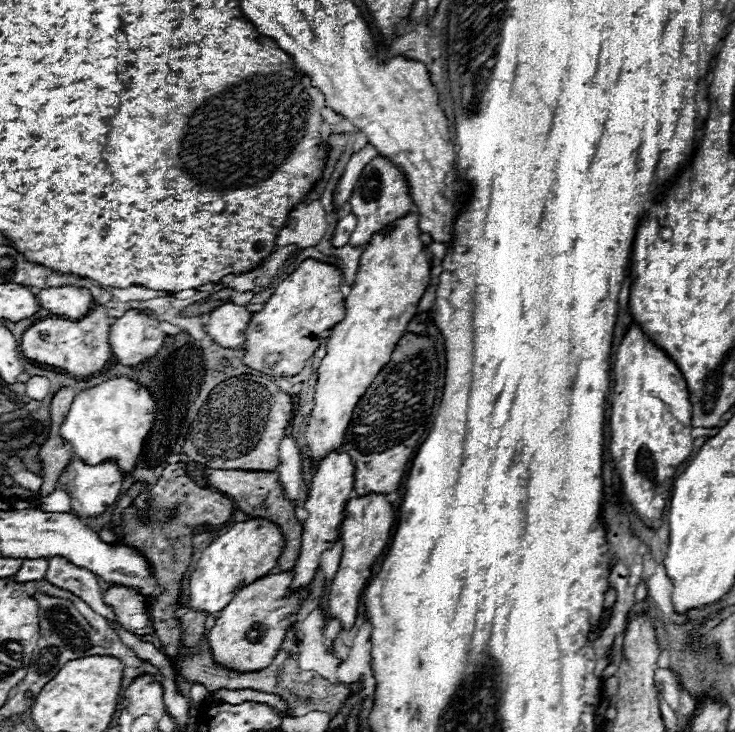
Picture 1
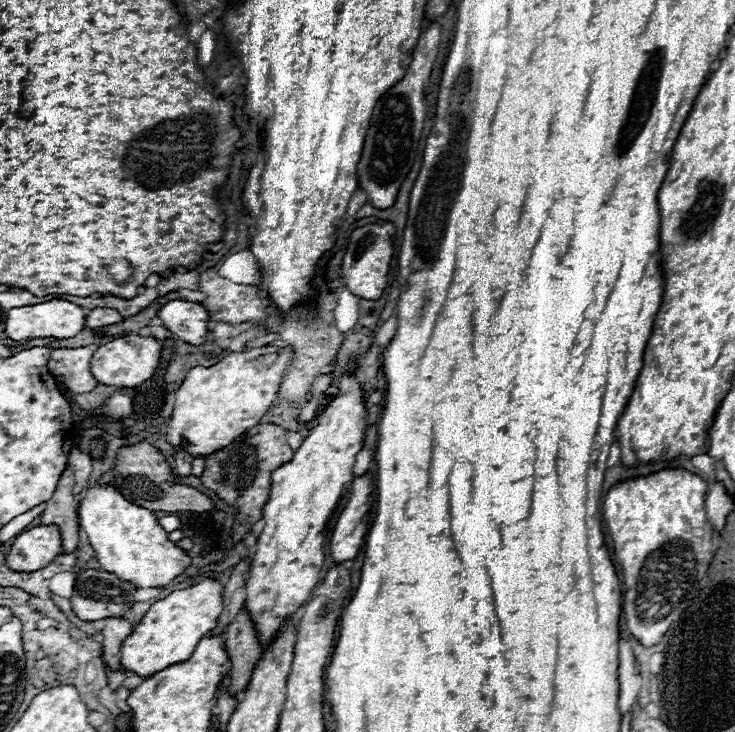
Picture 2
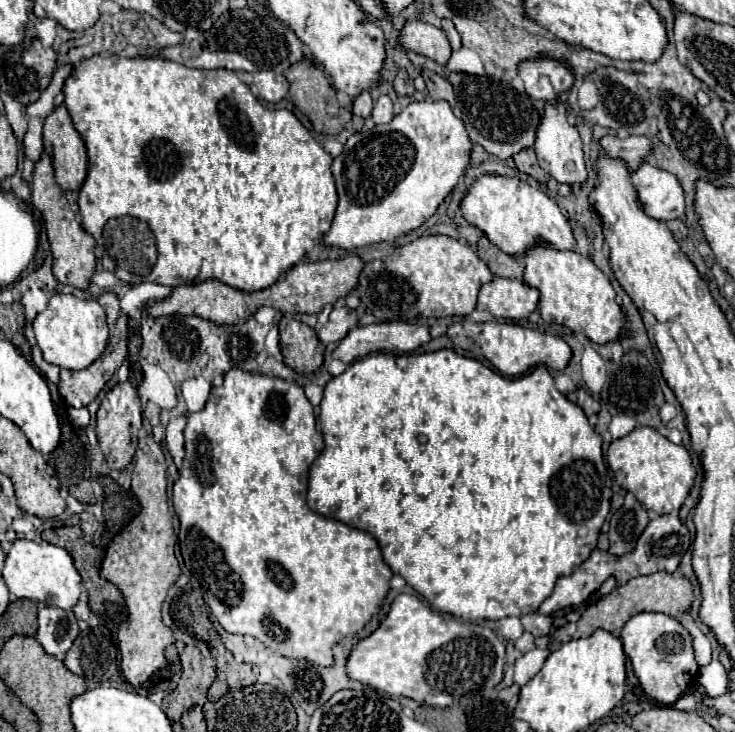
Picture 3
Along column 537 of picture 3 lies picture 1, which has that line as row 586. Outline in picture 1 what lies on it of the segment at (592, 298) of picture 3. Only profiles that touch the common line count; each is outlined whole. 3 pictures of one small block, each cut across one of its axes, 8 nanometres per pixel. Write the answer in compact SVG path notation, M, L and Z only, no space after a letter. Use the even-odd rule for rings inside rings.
M292 572L262 576L238 590L232 602L216 614L216 624L208 630L206 638L218 666L234 672L256 672L256 668L266 668L272 662L288 632L288 616L298 612L304 596L308 594L308 590L302 590L286 596L290 582Z

